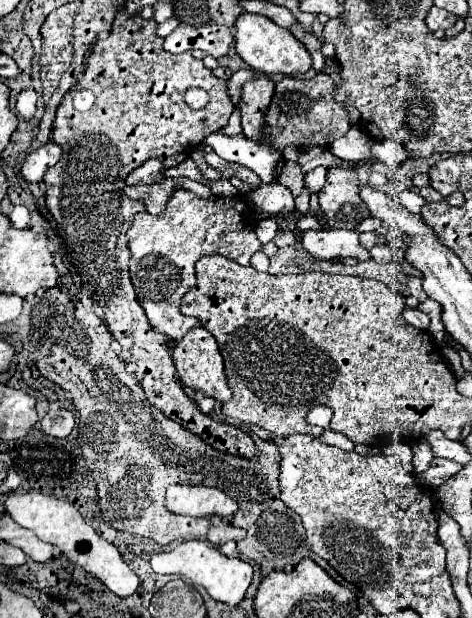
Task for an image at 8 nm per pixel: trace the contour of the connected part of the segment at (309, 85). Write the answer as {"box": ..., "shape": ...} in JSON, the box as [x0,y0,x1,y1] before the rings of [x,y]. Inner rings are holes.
{"box":[268,73,350,151],"shape":[[[318,73],[312,79],[284,77],[276,83],[272,103],[268,107],[268,143],[282,151],[286,145],[296,147],[328,147],[334,139],[346,135],[350,129],[348,113],[334,101],[334,81],[326,73]]]}

